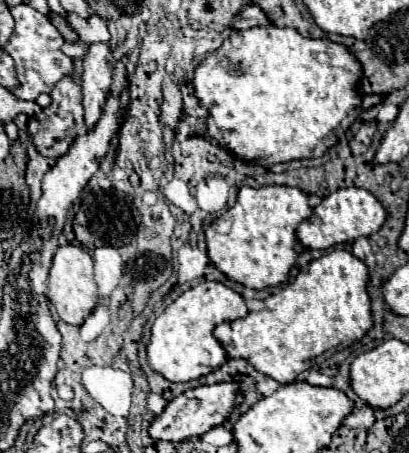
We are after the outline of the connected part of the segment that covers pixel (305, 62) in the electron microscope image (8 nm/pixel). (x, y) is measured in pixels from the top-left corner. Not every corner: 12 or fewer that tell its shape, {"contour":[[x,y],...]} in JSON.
{"contour":[[233,31],[195,69],[243,161],[321,157],[361,113],[349,47]]}

